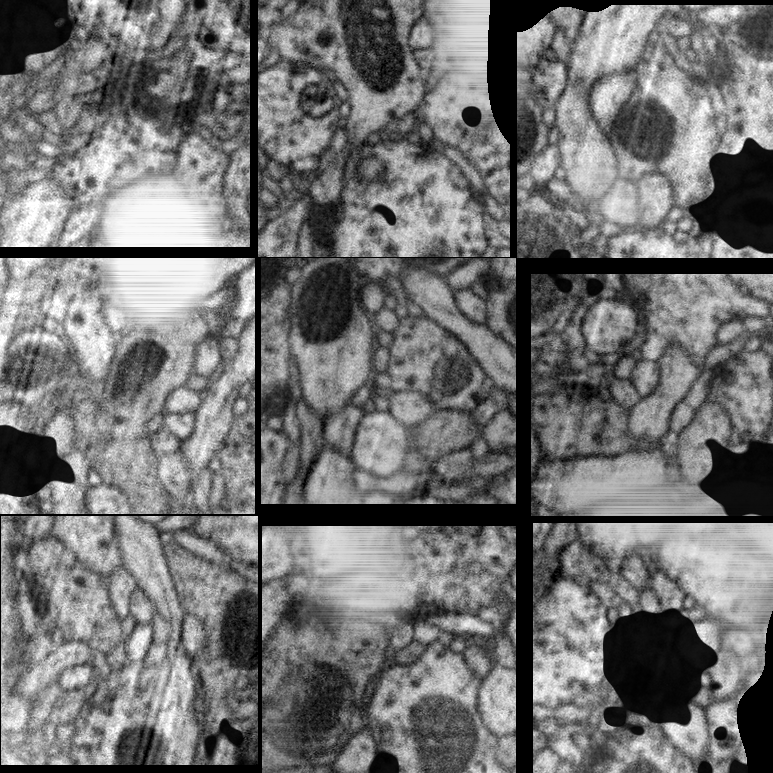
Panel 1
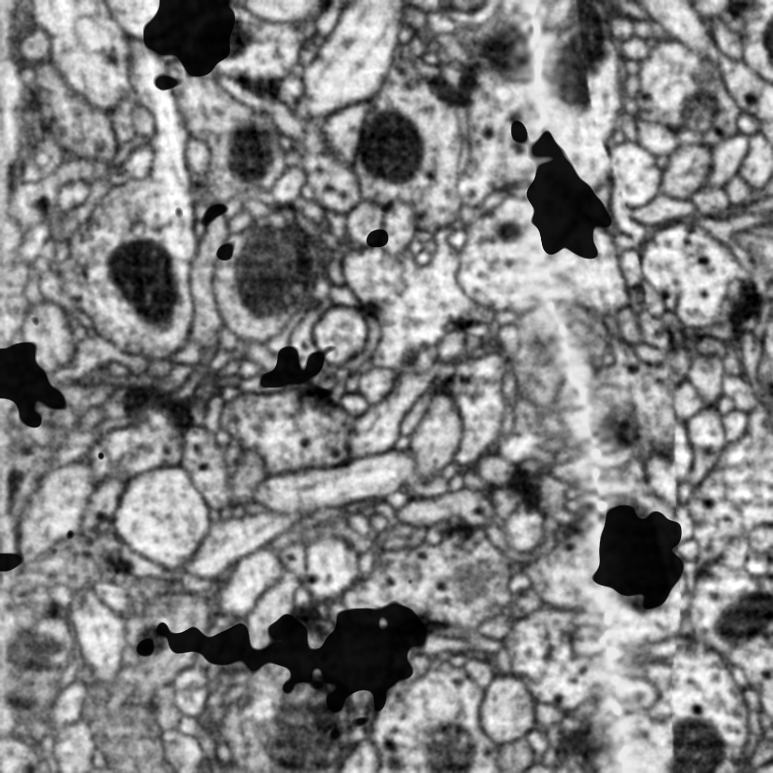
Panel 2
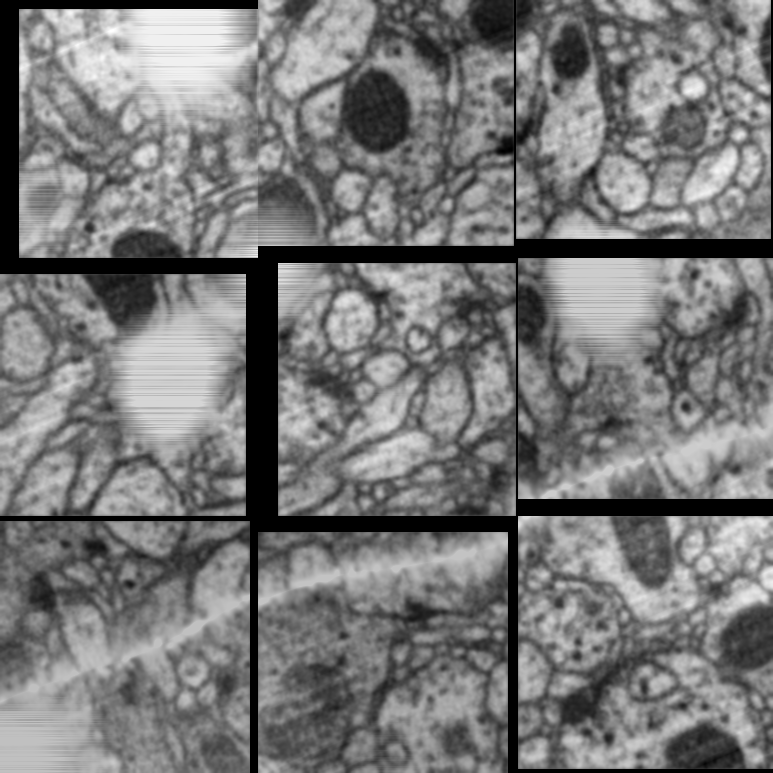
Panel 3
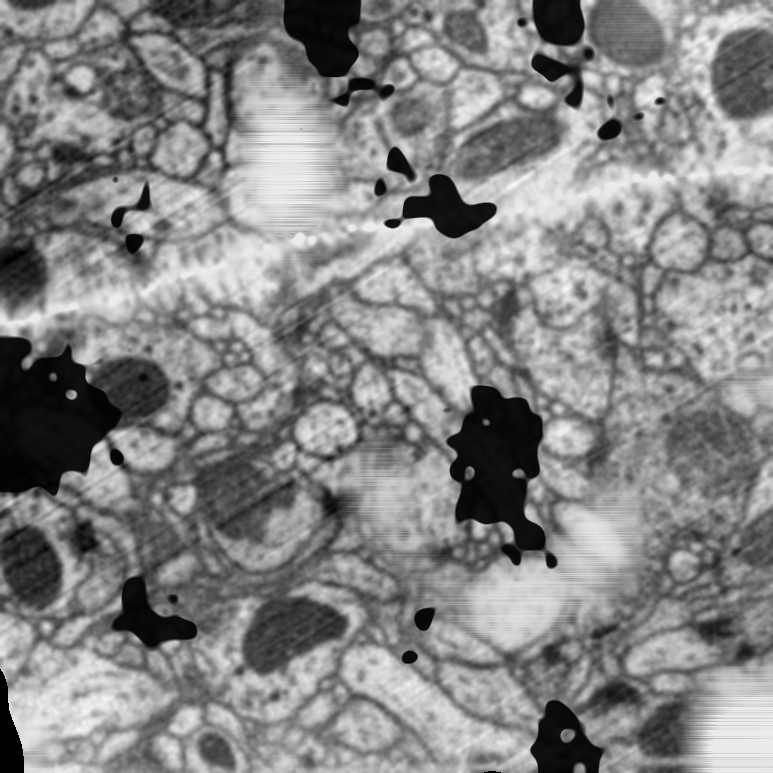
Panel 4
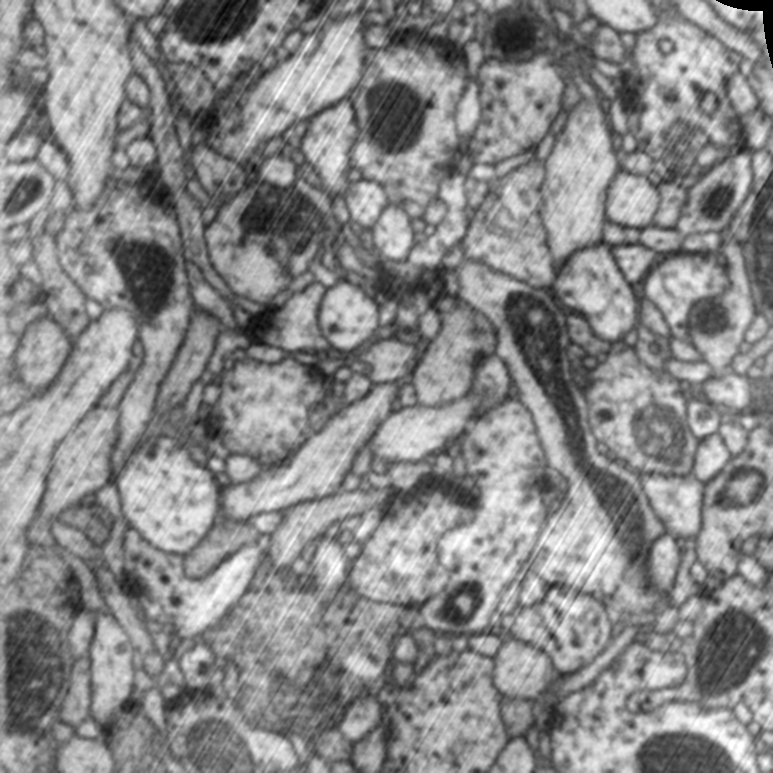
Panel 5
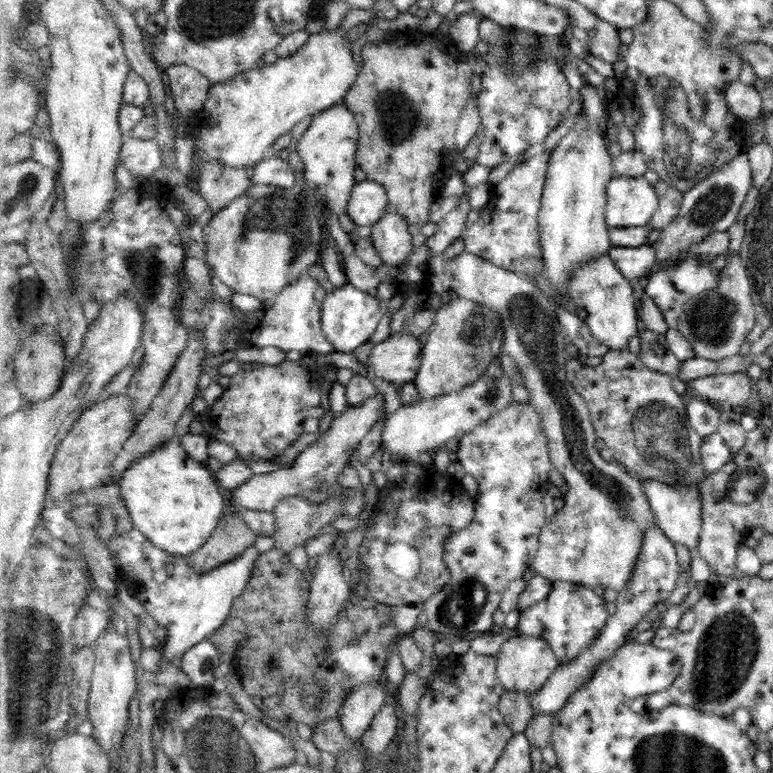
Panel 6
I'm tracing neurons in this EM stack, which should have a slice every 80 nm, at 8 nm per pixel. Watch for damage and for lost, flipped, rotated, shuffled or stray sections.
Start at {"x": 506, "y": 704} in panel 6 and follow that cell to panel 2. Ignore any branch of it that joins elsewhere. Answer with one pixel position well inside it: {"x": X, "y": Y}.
{"x": 515, "y": 758}

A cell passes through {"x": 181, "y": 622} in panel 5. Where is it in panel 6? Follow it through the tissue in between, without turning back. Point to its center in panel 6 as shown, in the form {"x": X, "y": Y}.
{"x": 192, "y": 606}

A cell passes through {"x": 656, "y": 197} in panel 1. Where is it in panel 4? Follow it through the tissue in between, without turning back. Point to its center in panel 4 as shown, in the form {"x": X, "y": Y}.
{"x": 236, "y": 383}

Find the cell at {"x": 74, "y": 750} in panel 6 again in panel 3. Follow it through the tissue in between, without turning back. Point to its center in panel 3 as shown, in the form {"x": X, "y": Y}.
{"x": 100, "y": 765}

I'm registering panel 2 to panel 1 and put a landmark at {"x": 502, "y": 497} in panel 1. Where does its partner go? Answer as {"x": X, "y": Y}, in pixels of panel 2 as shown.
{"x": 754, "y": 228}

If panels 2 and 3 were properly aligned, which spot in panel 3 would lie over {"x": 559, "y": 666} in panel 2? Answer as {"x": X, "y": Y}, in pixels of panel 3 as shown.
{"x": 568, "y": 634}

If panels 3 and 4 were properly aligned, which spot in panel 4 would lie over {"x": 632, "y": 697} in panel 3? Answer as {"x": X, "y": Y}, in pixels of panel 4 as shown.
{"x": 687, "y": 146}

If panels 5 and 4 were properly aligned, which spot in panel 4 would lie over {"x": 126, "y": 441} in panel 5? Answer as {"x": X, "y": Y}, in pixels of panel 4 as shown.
{"x": 461, "y": 642}

